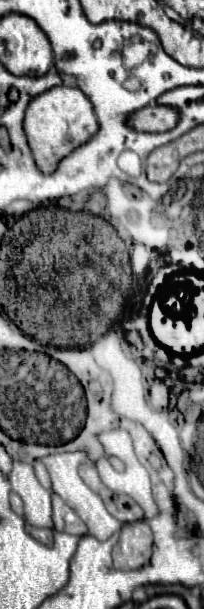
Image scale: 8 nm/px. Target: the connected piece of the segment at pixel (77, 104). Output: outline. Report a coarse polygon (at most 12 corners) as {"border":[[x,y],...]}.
{"border":[[54,86],[26,108],[42,172],[98,130],[80,88]]}

